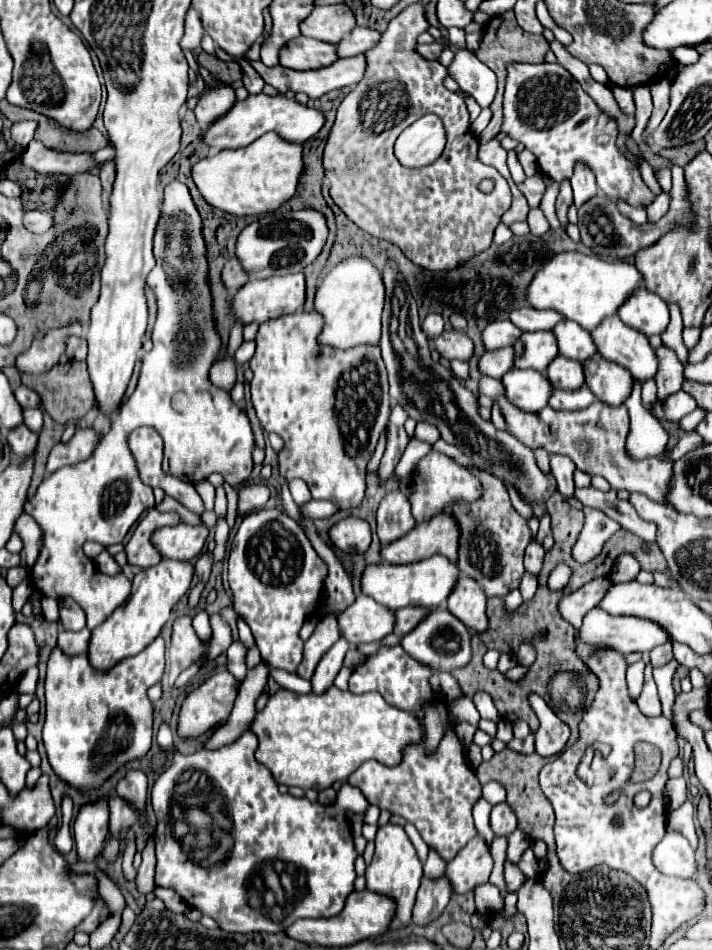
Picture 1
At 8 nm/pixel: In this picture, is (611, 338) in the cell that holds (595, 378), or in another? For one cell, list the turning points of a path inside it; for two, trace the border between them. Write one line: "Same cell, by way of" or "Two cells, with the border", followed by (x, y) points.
Two cells, with the border (598, 353), (600, 353), (602, 358), (620, 364), (620, 366), (630, 370), (635, 379)

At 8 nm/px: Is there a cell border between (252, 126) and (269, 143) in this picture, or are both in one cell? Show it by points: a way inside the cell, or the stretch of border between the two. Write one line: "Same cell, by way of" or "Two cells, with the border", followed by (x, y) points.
Two cells, with the border (221, 151), (249, 146), (254, 140), (268, 132), (275, 132), (280, 138), (288, 142), (303, 145)

